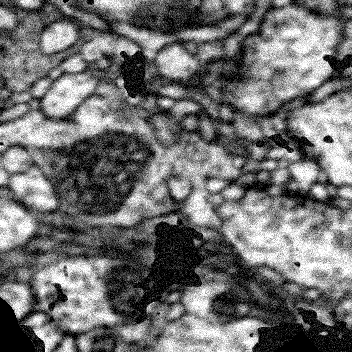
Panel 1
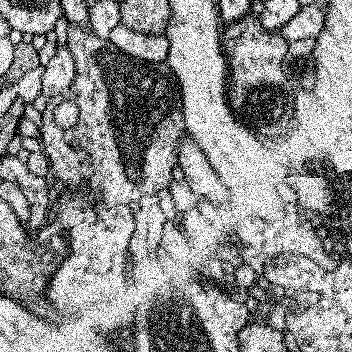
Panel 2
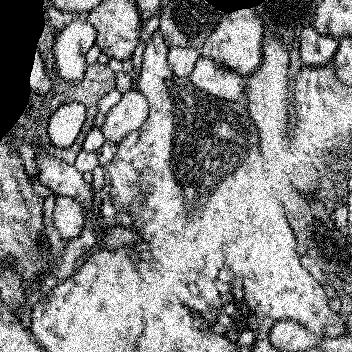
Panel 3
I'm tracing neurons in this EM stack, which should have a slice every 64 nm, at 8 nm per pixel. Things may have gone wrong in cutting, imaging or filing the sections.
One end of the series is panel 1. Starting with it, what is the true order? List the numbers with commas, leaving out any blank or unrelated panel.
1, 3, 2

